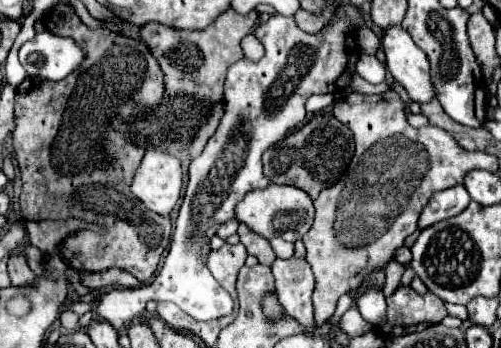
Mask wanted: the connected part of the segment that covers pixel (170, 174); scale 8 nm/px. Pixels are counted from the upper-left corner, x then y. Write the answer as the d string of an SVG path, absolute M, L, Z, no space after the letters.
M150 147L134 175L132 193L160 215L170 215L182 189L180 161L160 147Z

